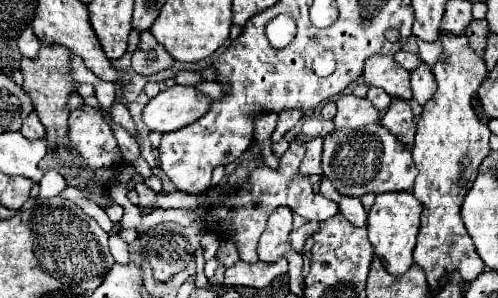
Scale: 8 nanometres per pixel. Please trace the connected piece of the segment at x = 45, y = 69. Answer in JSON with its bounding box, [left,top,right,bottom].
[21,45,87,189]

